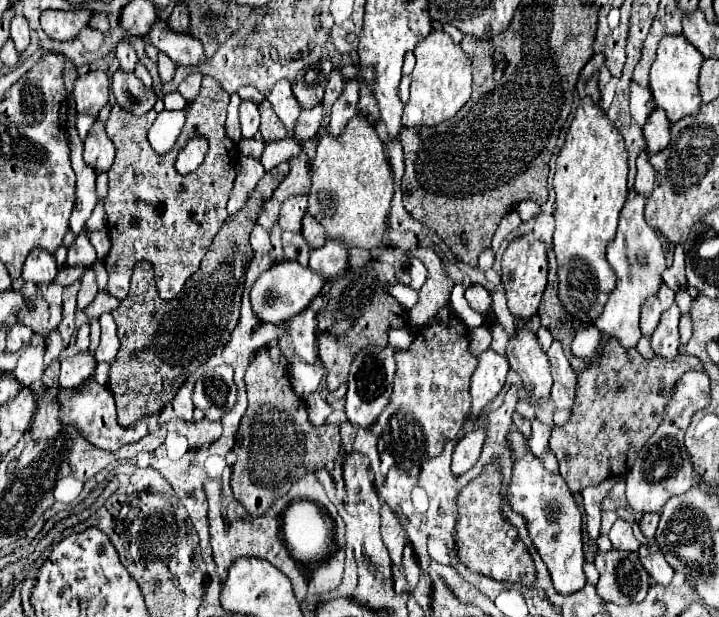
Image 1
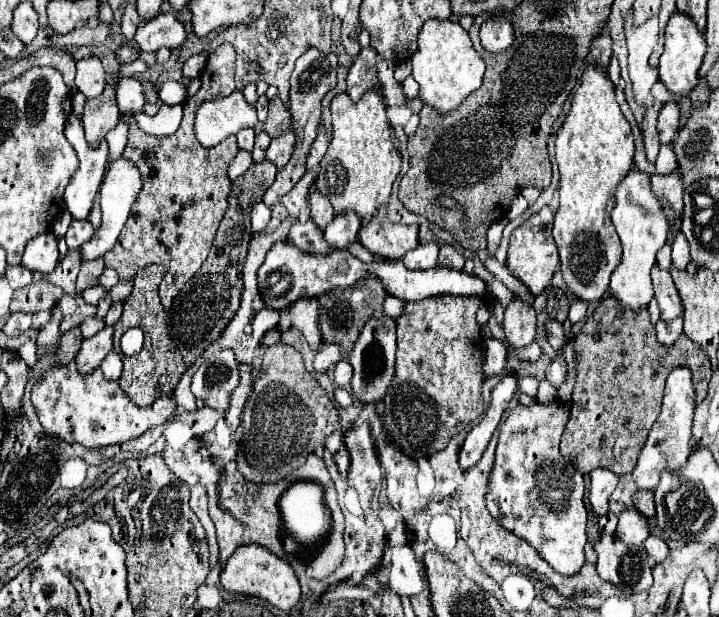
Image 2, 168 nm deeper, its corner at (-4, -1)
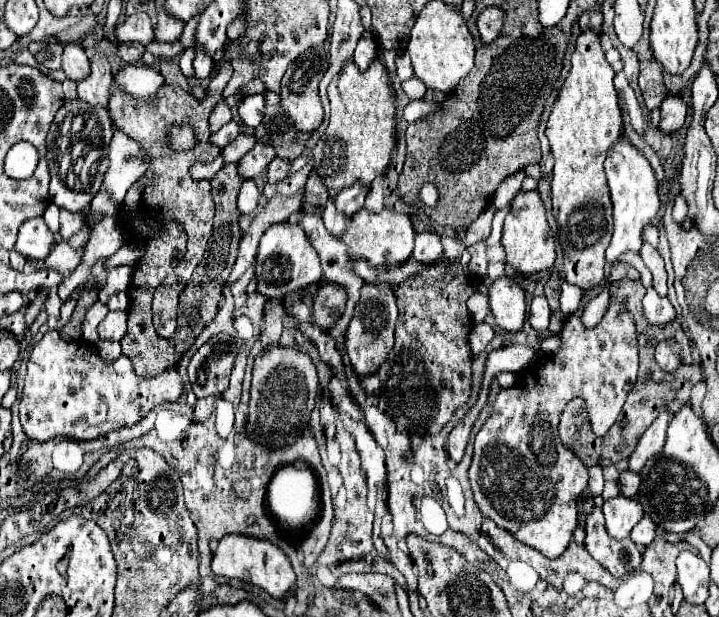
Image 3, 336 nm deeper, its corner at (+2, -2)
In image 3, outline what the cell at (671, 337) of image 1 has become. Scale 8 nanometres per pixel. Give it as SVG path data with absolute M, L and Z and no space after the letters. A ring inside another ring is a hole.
M648 288L644 296L644 316L648 318L650 324L658 326L658 324L666 324L674 320L676 312L674 312L672 302L666 296L658 296L654 288Z

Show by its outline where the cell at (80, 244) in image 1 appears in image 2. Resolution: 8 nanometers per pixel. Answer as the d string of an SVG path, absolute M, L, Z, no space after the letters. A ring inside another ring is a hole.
M74 219L64 239L68 243L68 249L80 249L86 241L92 239L92 235L94 235L94 229L92 229L88 219L84 219L84 221L76 221Z

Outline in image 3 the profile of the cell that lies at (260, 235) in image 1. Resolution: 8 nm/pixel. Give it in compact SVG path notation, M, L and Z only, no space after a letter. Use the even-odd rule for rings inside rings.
M254 180L242 182L242 190L240 190L238 200L236 200L236 202L238 202L238 210L240 210L242 214L250 214L250 212L256 208L258 198L260 198L260 190L258 190L258 186L254 184Z

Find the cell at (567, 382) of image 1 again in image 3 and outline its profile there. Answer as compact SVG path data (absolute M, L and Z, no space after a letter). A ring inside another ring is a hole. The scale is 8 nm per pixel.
M544 294L534 296L530 304L530 316L528 322L536 332L546 332L548 330L548 320L550 320L550 306Z

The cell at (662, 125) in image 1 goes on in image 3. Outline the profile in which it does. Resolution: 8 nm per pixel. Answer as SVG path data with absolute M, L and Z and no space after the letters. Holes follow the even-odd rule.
M668 94L668 96L662 100L660 110L662 110L660 130L662 130L664 134L674 134L676 130L682 128L684 120L686 120L686 114L688 114L688 106L684 104L684 100L682 100L680 96Z

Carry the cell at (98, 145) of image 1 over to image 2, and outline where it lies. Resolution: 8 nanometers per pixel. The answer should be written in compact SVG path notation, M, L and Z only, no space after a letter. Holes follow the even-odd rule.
M108 83L108 89L100 97L94 97L84 105L82 123L84 123L88 145L92 145L94 149L100 147L106 133L116 127L118 119L120 119L120 111L116 107L116 91Z

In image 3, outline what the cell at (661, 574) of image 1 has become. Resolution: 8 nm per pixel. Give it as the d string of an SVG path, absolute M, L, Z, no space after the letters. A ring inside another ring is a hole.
M644 516L634 528L632 528L632 532L630 532L630 538L632 538L632 542L634 544L638 544L640 548L646 548L652 540L654 540L654 536L656 536L656 526L654 526L654 522L648 518L648 516Z

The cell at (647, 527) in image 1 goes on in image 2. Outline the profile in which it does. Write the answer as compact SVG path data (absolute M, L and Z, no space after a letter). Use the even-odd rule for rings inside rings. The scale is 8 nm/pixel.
M636 493L634 495L634 507L646 517L652 519L656 515L656 505L654 505L654 495L652 493Z

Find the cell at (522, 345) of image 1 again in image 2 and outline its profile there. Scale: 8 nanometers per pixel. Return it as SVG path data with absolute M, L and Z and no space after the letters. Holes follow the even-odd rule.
M514 297L512 303L506 307L502 327L506 333L506 343L510 347L528 347L536 339L536 313L530 305Z

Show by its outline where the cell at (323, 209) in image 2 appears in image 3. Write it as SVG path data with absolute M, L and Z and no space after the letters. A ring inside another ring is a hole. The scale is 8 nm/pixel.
M312 170L310 176L308 176L308 182L306 182L306 192L304 192L306 202L316 206L316 208L322 208L326 204L328 196L330 196L330 192L328 192L326 184L322 182L320 174L316 170Z

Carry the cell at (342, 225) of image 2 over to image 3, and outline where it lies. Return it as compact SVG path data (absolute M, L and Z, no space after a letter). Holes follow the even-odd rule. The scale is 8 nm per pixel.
M354 182L352 186L348 186L336 194L336 208L340 212L344 212L346 216L352 216L364 206L364 198L368 192L370 192L368 186L362 186L362 182Z

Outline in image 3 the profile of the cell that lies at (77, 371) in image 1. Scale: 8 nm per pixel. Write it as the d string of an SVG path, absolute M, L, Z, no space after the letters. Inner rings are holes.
M122 310L108 312L108 316L98 326L100 338L104 338L104 340L120 340L128 330L126 322L128 322L128 314L126 312L122 312Z

